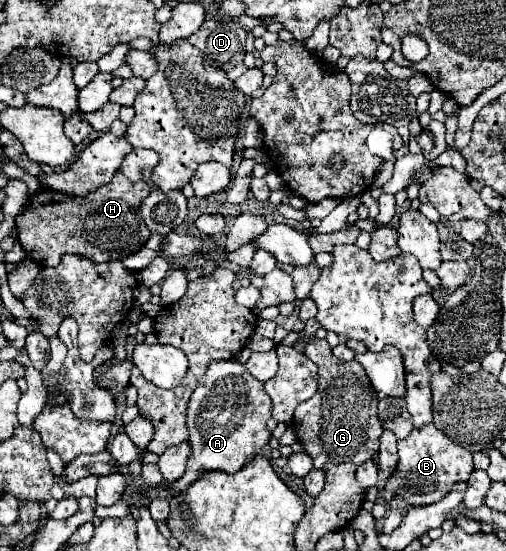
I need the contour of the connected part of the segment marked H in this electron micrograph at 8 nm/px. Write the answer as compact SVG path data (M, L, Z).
M121 172L115 174L115 180L107 184L107 188L99 188L99 192L91 192L91 196L85 198L43 188L17 216L19 244L27 258L43 266L57 266L59 258L67 252L79 252L97 264L135 254L151 236L139 216L139 204L149 192L147 182L131 182Z

